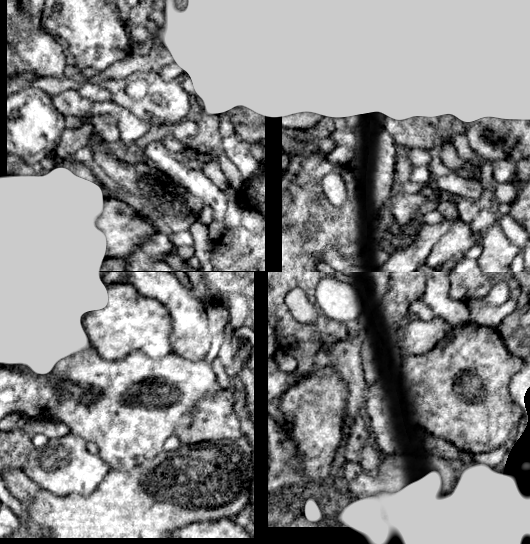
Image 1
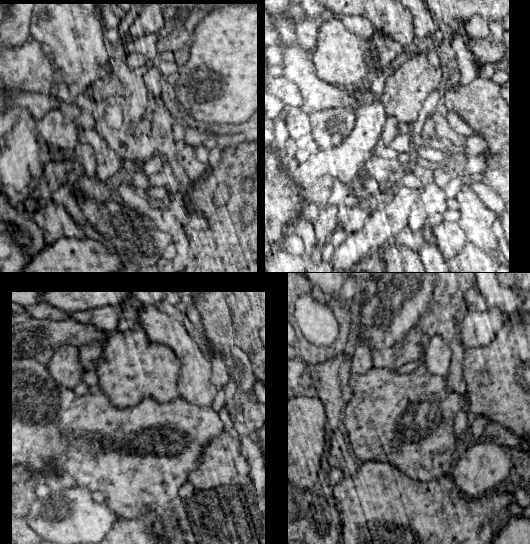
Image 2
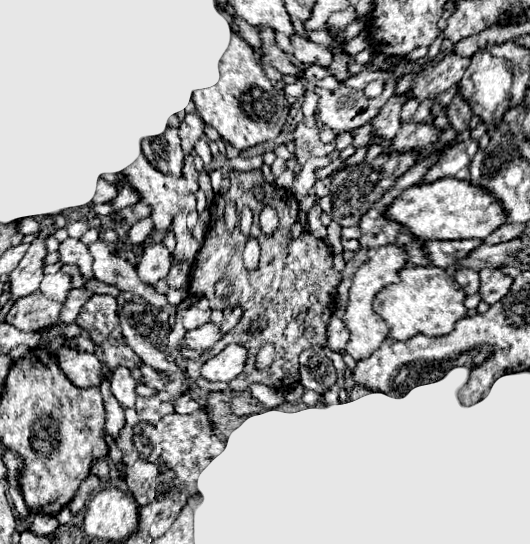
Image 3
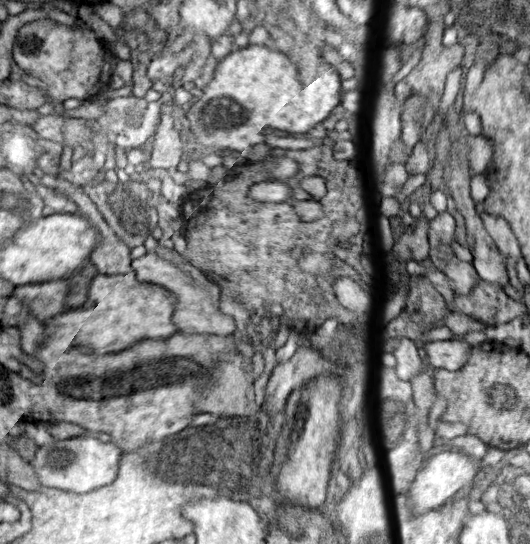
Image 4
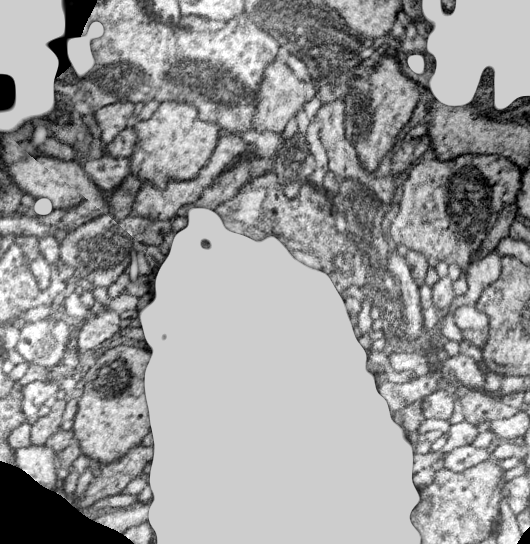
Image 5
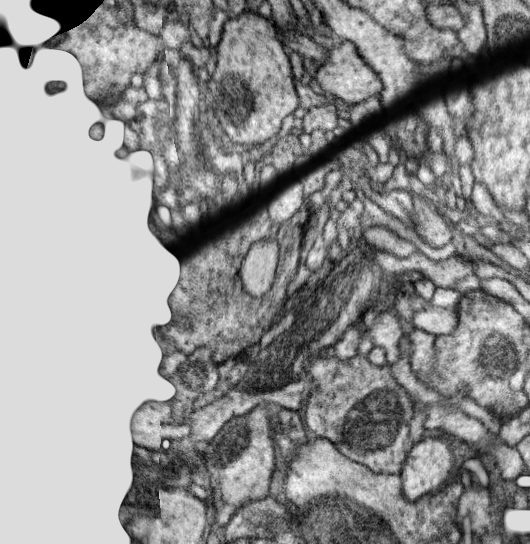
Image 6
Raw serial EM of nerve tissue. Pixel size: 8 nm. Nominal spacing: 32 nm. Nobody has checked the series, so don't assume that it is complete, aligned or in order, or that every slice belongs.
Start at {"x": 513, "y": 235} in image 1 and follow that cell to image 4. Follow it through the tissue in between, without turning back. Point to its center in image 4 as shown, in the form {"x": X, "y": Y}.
{"x": 503, "y": 237}

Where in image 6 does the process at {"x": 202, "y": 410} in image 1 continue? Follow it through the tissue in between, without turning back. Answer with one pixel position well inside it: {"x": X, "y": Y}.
{"x": 142, "y": 414}

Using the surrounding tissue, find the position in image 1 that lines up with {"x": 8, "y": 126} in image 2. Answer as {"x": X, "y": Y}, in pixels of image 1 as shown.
{"x": 21, "y": 103}

